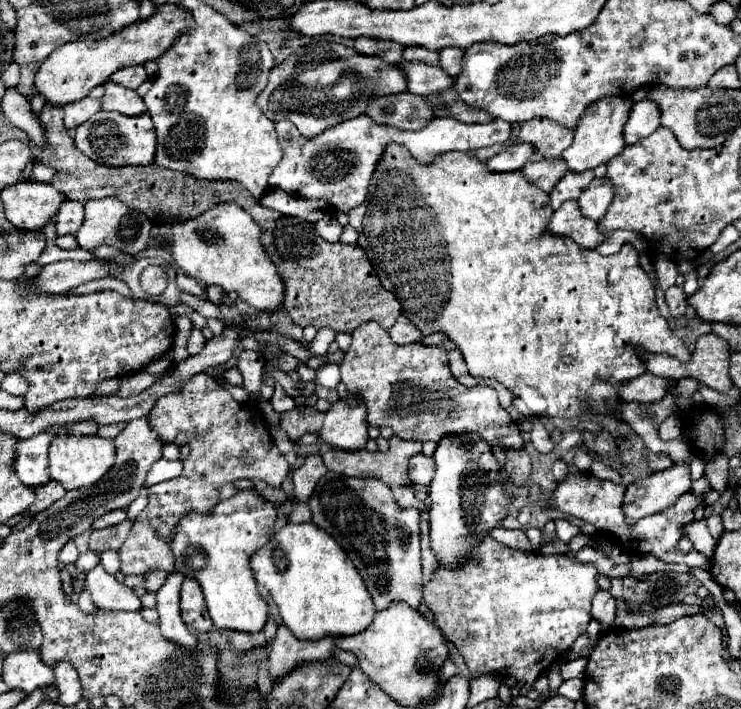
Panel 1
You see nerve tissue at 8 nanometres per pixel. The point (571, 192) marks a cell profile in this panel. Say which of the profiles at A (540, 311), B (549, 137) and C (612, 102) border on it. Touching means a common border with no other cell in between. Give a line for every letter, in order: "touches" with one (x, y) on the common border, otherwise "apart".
A: touches (549, 202)
B: apart
C: touches (581, 171)

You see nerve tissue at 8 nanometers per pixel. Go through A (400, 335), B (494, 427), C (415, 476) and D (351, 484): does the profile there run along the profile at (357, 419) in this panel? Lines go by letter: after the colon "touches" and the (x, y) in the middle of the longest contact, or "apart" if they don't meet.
A: apart
B: touches (364, 405)
C: apart
D: apart

